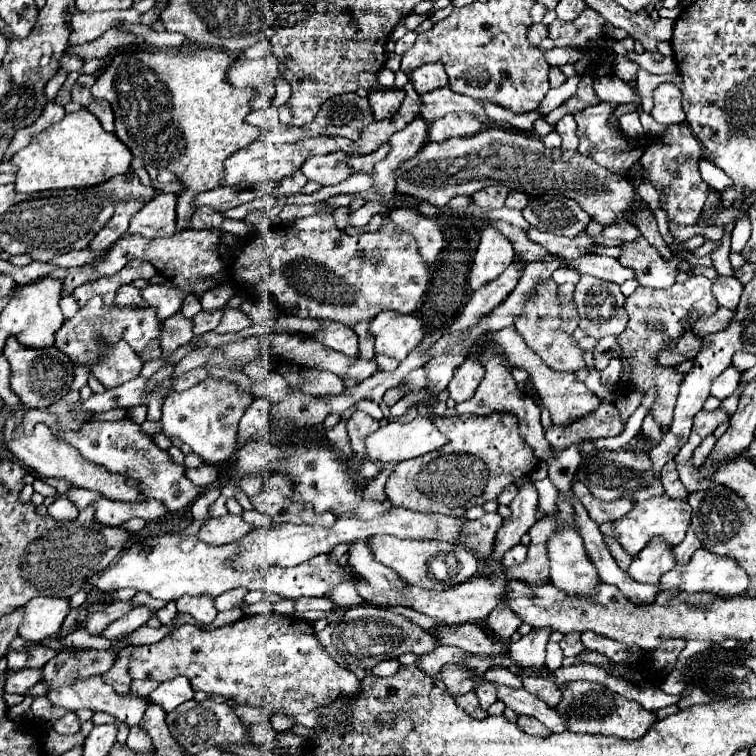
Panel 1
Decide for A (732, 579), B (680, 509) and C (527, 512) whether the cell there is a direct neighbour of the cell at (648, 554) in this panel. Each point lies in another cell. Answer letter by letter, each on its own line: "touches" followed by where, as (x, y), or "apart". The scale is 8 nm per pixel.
A: touches (665, 573)
B: touches (653, 541)
C: apart

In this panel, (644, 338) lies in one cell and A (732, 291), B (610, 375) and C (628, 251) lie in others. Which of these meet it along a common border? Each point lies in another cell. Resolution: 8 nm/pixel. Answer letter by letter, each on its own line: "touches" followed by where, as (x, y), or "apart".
A: touches (714, 296)
B: touches (620, 376)
C: touches (657, 288)

